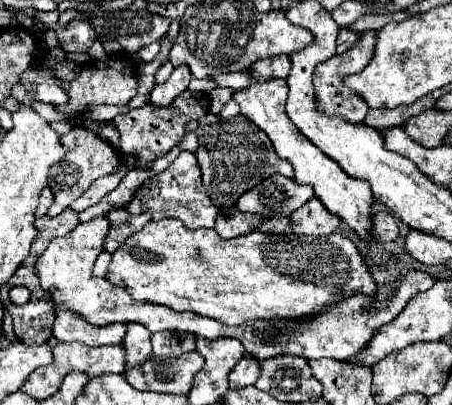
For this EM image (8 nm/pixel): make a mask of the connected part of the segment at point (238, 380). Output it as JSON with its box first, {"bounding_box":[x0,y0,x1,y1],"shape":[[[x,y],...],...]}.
{"bounding_box":[230,357,260,389],"shape":[[[242,357],[240,363],[236,363],[236,367],[230,373],[230,387],[232,389],[240,389],[246,385],[254,385],[256,379],[260,375],[260,363],[252,357]]]}

